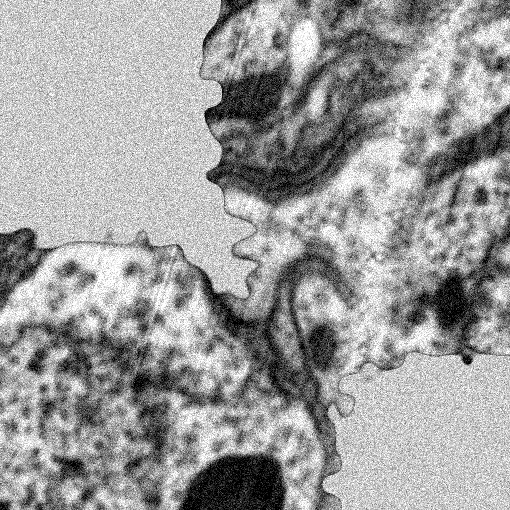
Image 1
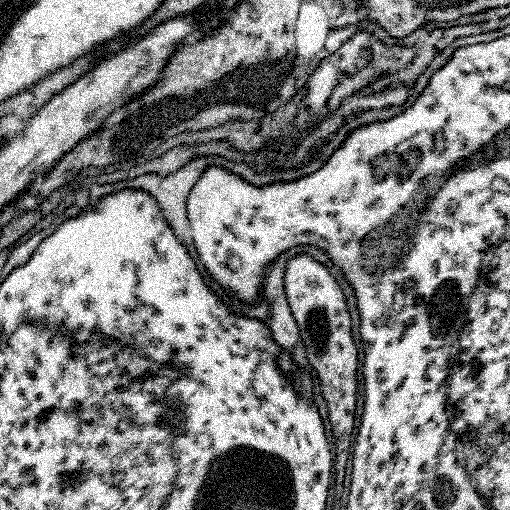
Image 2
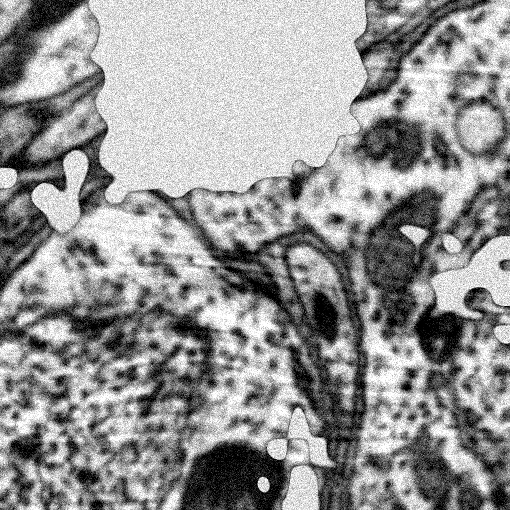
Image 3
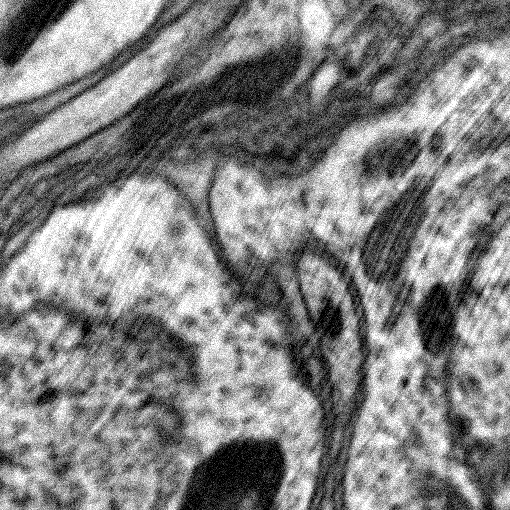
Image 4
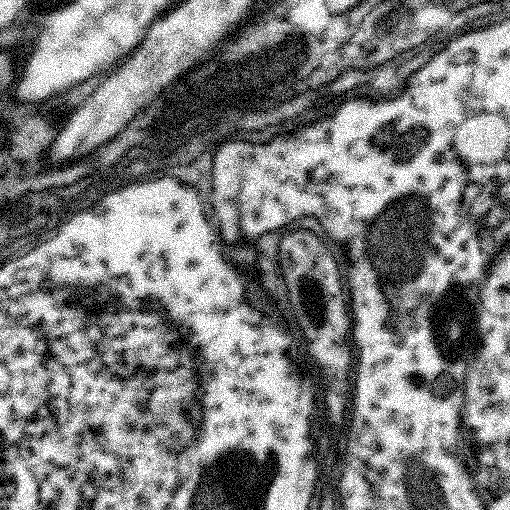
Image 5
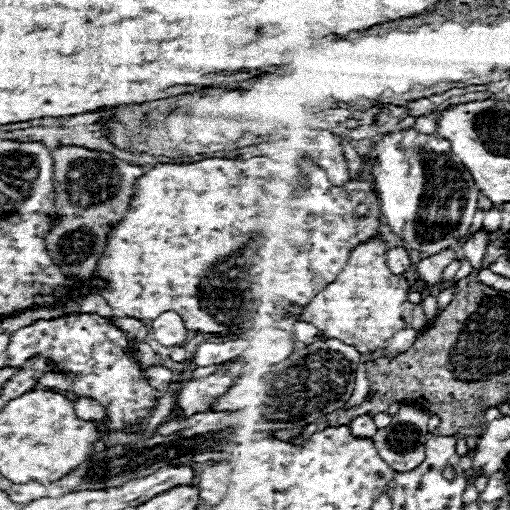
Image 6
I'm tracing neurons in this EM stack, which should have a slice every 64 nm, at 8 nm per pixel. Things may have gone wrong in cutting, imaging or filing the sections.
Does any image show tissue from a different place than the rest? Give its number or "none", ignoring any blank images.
6

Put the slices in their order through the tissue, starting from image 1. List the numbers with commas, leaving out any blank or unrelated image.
1, 2, 4, 3, 5

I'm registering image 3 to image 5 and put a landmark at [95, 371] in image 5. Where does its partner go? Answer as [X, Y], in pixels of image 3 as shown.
[104, 381]

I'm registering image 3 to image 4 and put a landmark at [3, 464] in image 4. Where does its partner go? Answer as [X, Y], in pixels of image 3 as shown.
[29, 462]

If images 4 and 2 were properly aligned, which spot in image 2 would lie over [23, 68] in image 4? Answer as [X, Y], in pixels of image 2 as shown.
[6, 54]

